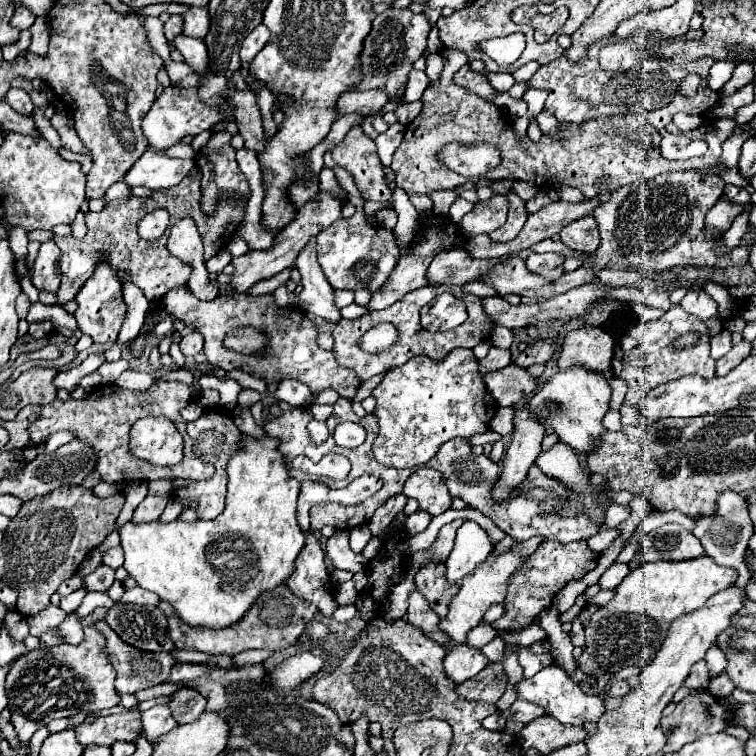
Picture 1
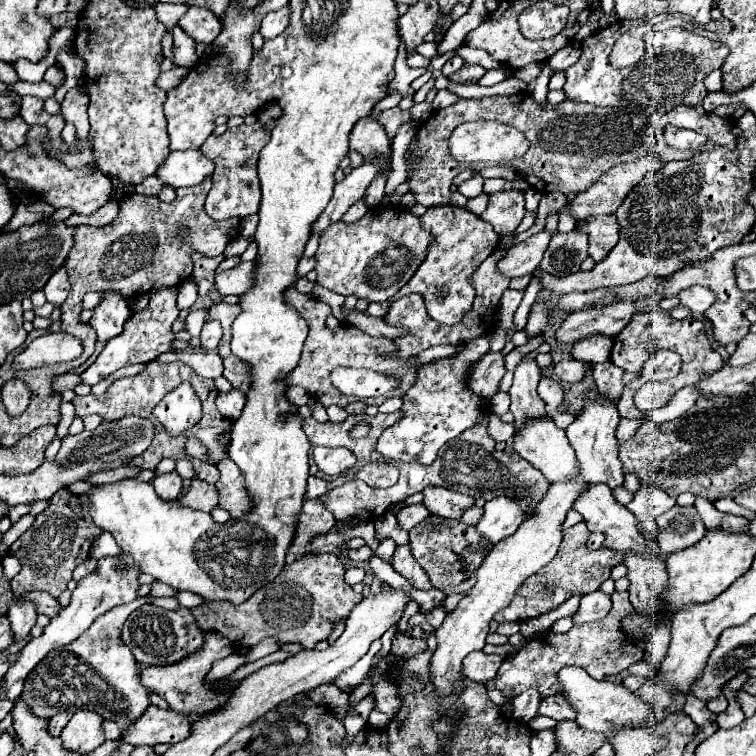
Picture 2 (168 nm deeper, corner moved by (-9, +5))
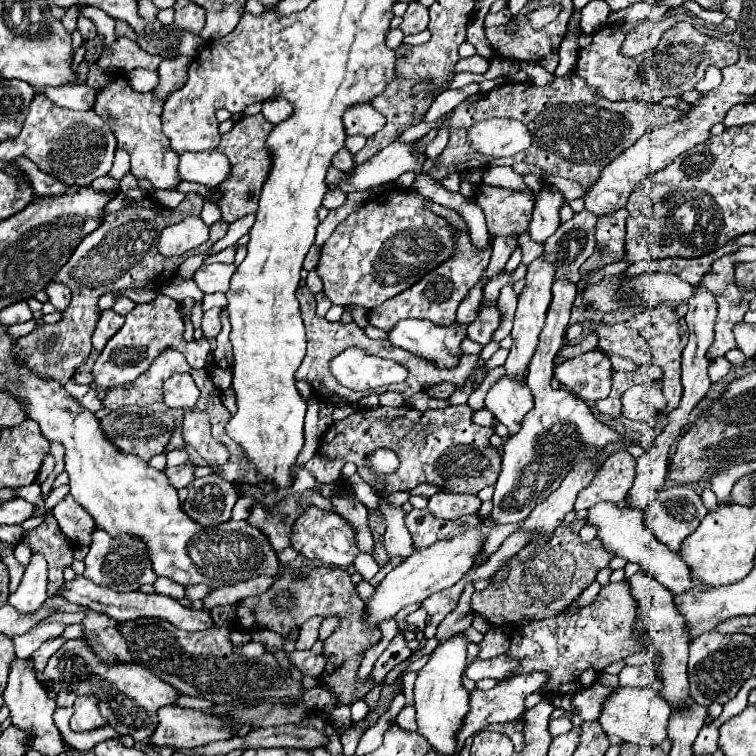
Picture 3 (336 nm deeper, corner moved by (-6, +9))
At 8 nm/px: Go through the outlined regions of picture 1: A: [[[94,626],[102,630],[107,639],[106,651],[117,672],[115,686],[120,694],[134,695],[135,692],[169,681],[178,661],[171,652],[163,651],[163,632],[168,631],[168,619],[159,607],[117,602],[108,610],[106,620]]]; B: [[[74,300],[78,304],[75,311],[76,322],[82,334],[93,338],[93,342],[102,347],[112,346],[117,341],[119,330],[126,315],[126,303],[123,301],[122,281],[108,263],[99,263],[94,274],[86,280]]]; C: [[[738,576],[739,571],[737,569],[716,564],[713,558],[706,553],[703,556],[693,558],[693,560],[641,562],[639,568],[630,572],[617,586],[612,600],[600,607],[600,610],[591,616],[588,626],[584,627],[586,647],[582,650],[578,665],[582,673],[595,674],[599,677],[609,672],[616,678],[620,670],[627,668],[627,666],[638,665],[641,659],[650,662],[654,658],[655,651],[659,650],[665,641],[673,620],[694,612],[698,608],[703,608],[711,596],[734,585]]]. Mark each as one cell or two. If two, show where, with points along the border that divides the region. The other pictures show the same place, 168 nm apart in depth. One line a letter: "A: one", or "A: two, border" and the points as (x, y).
A: two, border (105, 621), (127, 644), (147, 652), (163, 652)
B: one
C: one

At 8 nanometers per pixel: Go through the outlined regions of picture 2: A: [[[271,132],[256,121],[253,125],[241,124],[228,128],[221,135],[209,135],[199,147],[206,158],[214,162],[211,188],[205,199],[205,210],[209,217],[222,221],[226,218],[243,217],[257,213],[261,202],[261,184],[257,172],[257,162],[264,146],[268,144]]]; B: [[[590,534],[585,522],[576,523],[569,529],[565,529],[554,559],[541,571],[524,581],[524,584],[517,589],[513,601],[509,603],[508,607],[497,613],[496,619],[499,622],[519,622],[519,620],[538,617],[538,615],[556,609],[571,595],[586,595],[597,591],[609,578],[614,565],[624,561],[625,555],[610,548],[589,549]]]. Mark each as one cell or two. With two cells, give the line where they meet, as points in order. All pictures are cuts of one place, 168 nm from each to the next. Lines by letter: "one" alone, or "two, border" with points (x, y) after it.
A: one
B: one

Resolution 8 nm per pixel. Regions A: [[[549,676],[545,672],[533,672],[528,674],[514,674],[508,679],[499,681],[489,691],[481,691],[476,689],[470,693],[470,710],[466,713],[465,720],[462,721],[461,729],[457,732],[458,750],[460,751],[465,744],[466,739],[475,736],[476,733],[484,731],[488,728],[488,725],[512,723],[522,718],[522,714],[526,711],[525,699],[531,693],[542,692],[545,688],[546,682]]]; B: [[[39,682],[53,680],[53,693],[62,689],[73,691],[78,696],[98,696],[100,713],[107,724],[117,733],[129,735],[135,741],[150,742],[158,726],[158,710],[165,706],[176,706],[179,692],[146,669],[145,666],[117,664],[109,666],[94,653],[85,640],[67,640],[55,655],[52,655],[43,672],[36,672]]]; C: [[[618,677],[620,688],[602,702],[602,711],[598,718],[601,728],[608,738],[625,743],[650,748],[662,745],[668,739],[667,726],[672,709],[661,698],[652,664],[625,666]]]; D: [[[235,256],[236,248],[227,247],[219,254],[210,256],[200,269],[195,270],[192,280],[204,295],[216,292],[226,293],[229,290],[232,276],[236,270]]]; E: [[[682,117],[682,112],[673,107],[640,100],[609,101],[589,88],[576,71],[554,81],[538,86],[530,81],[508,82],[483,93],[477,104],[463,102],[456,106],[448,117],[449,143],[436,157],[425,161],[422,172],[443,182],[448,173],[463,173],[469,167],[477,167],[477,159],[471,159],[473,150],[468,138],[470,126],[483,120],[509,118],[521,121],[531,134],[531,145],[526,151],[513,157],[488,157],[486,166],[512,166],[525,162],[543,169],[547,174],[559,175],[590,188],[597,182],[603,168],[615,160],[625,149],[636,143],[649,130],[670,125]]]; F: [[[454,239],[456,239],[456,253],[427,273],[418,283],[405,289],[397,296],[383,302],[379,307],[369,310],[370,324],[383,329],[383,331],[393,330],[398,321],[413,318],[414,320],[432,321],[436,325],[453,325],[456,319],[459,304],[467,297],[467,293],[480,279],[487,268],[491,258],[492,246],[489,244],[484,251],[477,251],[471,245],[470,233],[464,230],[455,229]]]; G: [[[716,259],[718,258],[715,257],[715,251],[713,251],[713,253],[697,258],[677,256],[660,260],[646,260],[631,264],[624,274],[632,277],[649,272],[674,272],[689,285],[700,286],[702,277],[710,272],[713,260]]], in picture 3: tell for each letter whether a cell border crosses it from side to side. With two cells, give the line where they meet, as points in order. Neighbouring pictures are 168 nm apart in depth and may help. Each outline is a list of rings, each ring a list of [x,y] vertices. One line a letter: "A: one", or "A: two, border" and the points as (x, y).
A: one
B: one
C: two, border (655, 685), (647, 685), (645, 687), (620, 686)
D: two, border (204, 264), (213, 262), (233, 264)
E: one
F: one
G: one

